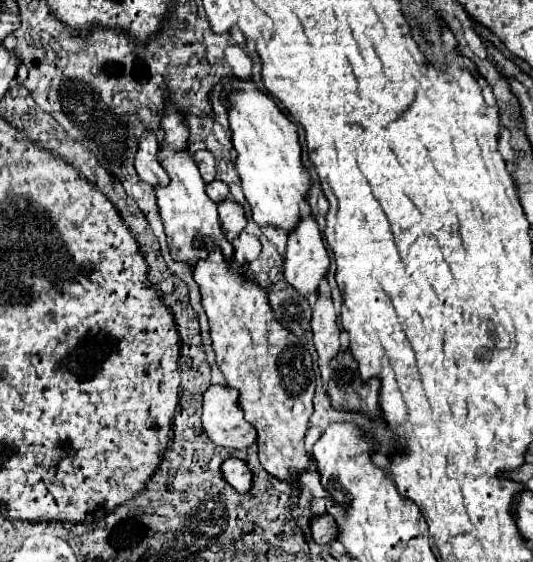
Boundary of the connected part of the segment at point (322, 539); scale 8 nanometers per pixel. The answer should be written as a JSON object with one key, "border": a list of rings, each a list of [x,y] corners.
{"border":[[[317,515],[311,519],[311,531],[313,531],[313,539],[319,545],[327,545],[337,541],[335,535],[339,535],[339,531],[335,531],[335,519],[331,519],[331,515]]]}

